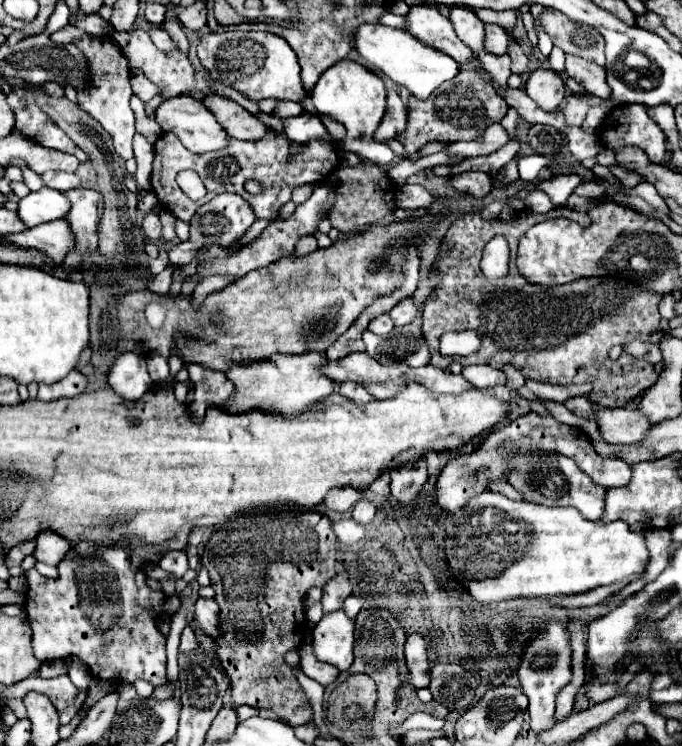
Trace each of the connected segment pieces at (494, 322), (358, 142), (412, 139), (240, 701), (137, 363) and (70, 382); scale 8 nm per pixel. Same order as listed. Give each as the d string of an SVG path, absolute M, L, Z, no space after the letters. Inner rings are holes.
M565 207L553 209L545 215L525 209L507 221L485 221L477 213L467 213L451 223L445 239L453 249L439 259L437 267L441 271L441 283L423 305L423 337L431 351L429 363L441 369L451 361L459 361L461 365L491 365L495 369L513 365L523 377L539 383L591 383L591 403L599 405L599 397L603 397L613 399L617 403L613 407L623 407L649 389L657 381L657 373L651 363L633 359L627 353L623 353L619 361L609 361L607 355L611 345L625 345L633 339L649 341L651 333L659 329L659 295L637 291L629 281L615 277L579 279L555 289L527 283L515 267L517 241L529 227L553 217L573 219L581 227L589 225L585 213L569 211ZM495 235L503 235L511 249L509 273L503 279L487 279L479 267L481 251ZM467 329L477 331L481 337L481 347L475 353L467 357L439 353L439 337L443 333Z
M341 59L335 65L331 65L315 83L315 87L309 93L313 107L329 115L331 119L339 121L347 129L347 137L343 139L344 151L346 152L379 152L380 155L373 156L369 161L384 166L390 164L396 157L394 152L383 143L373 139L375 129L379 127L383 115L385 115L385 85L379 75L369 71L367 67Z
M465 63L461 65L461 75L443 83L443 87L435 89L429 99L409 99L409 121L397 139L407 153L419 151L429 141L473 141L481 137L489 125L499 123L507 115L507 109L507 103L493 91L493 87L483 83L479 73Z
M291 511L279 515L239 515L235 521L225 523L205 543L201 561L209 571L211 587L215 589L215 601L221 607L221 639L215 639L215 653L219 665L227 671L233 683L235 705L249 705L267 713L277 713L277 719L287 721L291 727L307 725L313 717L313 709L297 681L297 667L289 667L283 655L301 647L305 637L305 593L311 587L323 587L337 575L337 537L333 533L329 517L315 511Z
M121 353L107 373L107 383L125 401L141 399L153 383L147 373L145 355Z
M73 369L63 381L57 381L51 385L41 383L37 397L41 401L53 401L53 399L61 399L61 397L77 397L85 389L87 389L87 377L81 371Z

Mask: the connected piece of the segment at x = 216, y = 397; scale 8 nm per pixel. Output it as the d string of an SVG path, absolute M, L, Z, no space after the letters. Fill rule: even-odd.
M185 363L185 367L195 385L193 401L187 405L187 411L193 422L201 423L205 417L207 403L215 403L217 407L221 407L221 403L227 401L227 397L233 393L233 385L221 371L205 369L203 365L195 363Z

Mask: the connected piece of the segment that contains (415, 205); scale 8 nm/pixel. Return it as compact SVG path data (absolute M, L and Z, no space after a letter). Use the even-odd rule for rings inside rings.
M405 183L399 191L397 191L397 207L405 207L405 209L419 209L419 207L433 207L435 205L435 197L423 189L421 185L409 185Z

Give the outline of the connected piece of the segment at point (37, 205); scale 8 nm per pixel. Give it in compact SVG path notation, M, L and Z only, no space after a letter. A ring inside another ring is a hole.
M41 187L39 191L29 193L27 197L21 199L17 213L27 227L35 227L35 225L65 217L69 209L71 209L71 203L61 191Z

